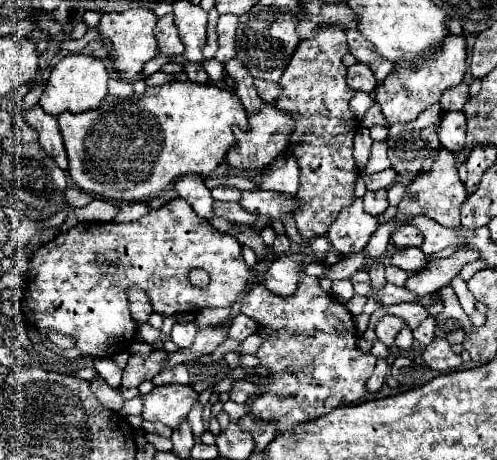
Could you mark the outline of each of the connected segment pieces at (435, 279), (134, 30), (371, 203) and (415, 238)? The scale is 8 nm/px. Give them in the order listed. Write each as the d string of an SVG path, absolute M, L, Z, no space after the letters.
M459 248L453 256L443 258L443 260L431 260L421 272L409 276L409 280L405 282L405 286L413 292L413 294L429 294L435 290L441 290L443 286L447 286L455 274L459 274L461 266L465 262L473 262L477 260L477 252L471 248Z
M135 8L135 10L125 10L125 12L111 12L111 14L103 14L101 22L99 22L99 30L105 38L109 38L113 42L113 68L119 72L121 78L125 80L133 80L133 76L137 76L145 62L149 62L153 56L157 56L159 46L155 40L155 26L157 26L157 16L155 12L147 10L147 8Z
M377 190L377 192L367 192L363 196L363 202L365 202L365 212L367 214L373 214L373 216L379 216L387 210L389 206L389 200L387 200L387 190Z
M407 224L407 226L401 226L397 232L393 232L391 236L393 244L399 246L399 248L407 248L407 246L421 246L423 244L423 234L417 226L413 224Z

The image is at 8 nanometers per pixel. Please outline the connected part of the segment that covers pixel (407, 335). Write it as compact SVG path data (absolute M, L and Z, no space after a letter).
M405 326L403 332L397 334L397 348L403 350L403 352L407 352L407 350L411 350L411 346L413 346L413 334L411 334L411 330Z

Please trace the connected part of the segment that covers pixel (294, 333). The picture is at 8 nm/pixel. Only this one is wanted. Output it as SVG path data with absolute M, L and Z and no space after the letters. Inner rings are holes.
M305 276L305 280L301 280L301 288L297 288L297 296L291 296L289 300L281 300L279 296L271 294L263 284L255 284L241 298L239 310L245 316L249 316L261 324L257 334L261 336L263 342L255 356L261 362L259 366L267 368L267 376L253 372L253 376L265 380L265 384L263 384L265 392L259 396L251 396L245 402L247 414L253 420L267 422L275 428L277 434L285 434L285 432L295 430L295 426L299 426L303 422L315 420L323 414L329 414L333 408L353 406L353 404L359 404L361 400L371 398L371 392L367 390L367 380L373 374L375 356L365 354L357 346L359 338L357 338L353 314L339 300L335 300L331 294L327 296L327 292L319 286L319 278Z

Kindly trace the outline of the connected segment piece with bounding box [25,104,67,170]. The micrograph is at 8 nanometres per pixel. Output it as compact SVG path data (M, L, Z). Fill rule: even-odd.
M37 104L25 114L25 120L27 120L27 124L31 128L37 130L41 150L45 154L49 154L59 168L65 170L67 168L67 156L65 156L65 146L63 146L63 138L61 138L61 132L59 132L55 116L43 112L41 106Z

